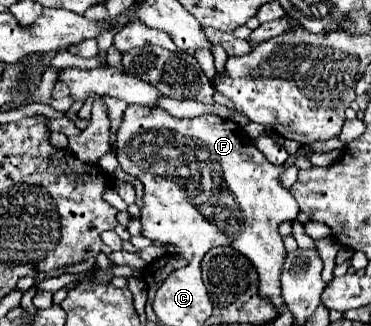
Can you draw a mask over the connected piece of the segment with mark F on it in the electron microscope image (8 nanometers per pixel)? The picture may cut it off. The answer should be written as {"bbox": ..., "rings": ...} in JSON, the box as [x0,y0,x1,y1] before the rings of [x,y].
{"bbox":[116,106,298,308],"rings":[[[128,106],[116,136],[116,156],[124,172],[136,176],[144,184],[144,208],[142,228],[144,236],[174,244],[188,262],[202,262],[204,254],[216,246],[232,246],[246,256],[260,278],[260,298],[266,298],[276,308],[282,308],[280,274],[284,270],[286,248],[278,232],[284,220],[298,216],[296,198],[280,182],[286,166],[270,164],[262,152],[254,146],[252,138],[234,122],[220,116],[198,116],[198,118],[176,118],[162,108]]]}

